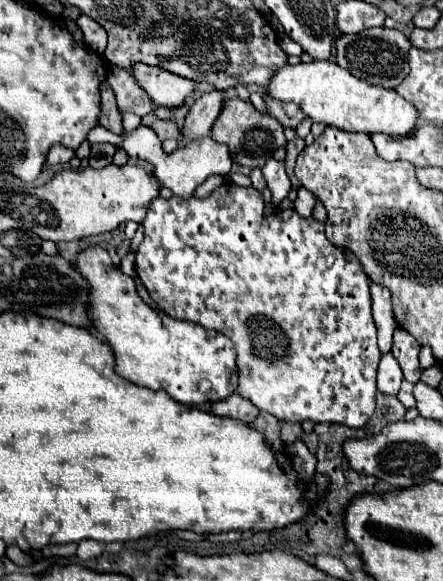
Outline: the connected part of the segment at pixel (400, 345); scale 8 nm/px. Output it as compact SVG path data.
M398 327L394 331L392 355L400 363L404 379L408 379L410 383L416 383L420 379L420 373L422 373L422 369L418 365L418 351L420 351L420 343L408 331Z

